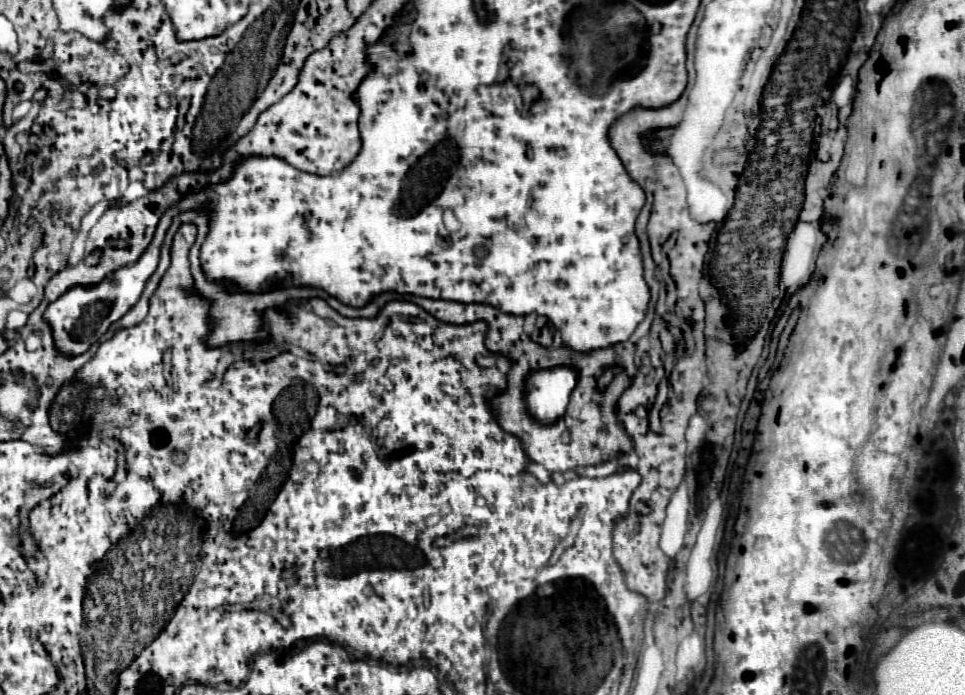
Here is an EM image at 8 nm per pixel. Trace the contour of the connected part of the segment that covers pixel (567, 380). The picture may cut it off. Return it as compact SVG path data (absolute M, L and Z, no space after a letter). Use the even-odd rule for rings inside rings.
M552 367L532 371L526 377L526 409L542 425L556 423L570 401L578 383L578 371L572 367Z

